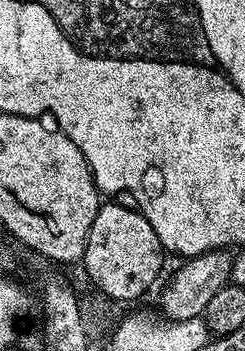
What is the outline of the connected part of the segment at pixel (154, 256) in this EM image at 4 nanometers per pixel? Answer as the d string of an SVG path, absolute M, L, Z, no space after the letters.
M120 202L101 203L98 214L94 214L94 226L90 226L90 238L86 238L82 267L88 271L88 276L92 279L93 286L96 287L93 289L99 295L109 300L123 302L123 300L138 299L159 278L160 267L164 264L166 253L158 242L158 234L154 234L154 226L146 222L144 215L127 203L124 203L125 205L116 203Z

